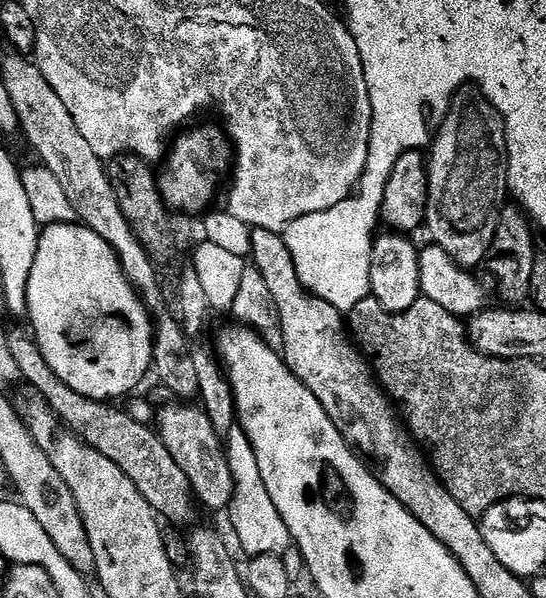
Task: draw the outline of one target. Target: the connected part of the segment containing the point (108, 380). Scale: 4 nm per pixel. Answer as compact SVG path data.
M57 223L40 231L25 304L29 314L28 325L43 352L43 360L51 364L51 372L55 372L67 388L75 388L75 392L100 402L121 400L117 398L131 393L144 380L145 373L150 373L154 319L136 288L127 280L111 244L83 224Z

